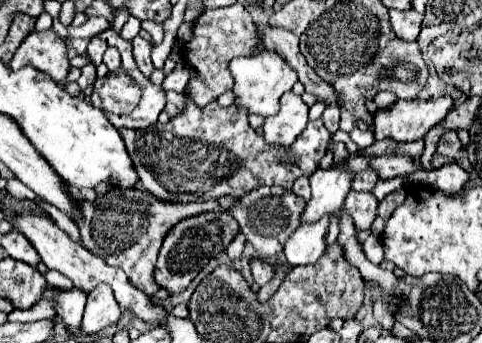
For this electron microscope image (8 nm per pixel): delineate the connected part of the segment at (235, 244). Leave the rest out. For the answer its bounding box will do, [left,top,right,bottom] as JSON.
[226,233,246,259]

